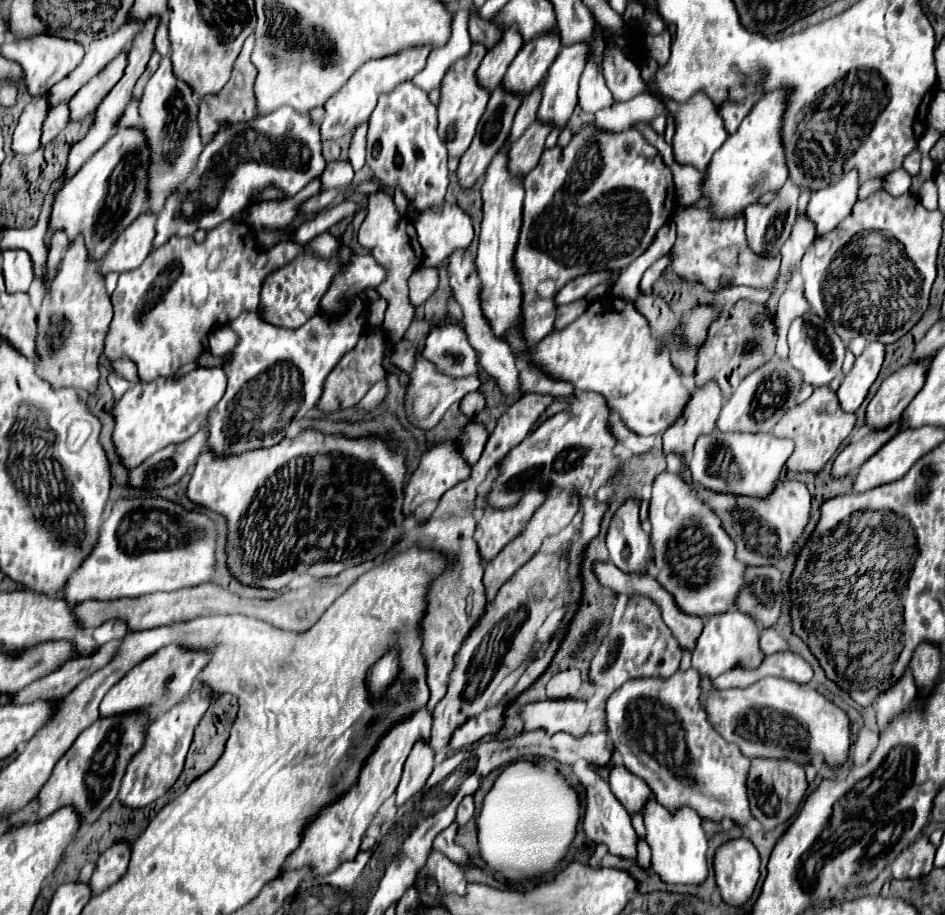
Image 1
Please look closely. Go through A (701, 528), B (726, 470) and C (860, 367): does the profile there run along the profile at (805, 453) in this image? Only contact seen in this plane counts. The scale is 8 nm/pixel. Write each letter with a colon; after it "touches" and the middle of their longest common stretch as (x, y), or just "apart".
A: apart
B: touches (786, 438)
C: touches (841, 406)

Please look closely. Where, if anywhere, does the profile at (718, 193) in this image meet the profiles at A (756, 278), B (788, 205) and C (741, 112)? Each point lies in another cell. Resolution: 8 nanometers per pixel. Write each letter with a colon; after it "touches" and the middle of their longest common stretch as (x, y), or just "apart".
A: touches (722, 219)
B: touches (749, 206)
C: touches (744, 117)

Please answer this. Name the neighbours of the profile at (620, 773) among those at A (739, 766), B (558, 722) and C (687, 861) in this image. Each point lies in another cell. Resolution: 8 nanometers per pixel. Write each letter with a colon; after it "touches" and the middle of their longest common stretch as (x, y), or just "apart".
A: touches (640, 778)
B: apart
C: touches (644, 803)

